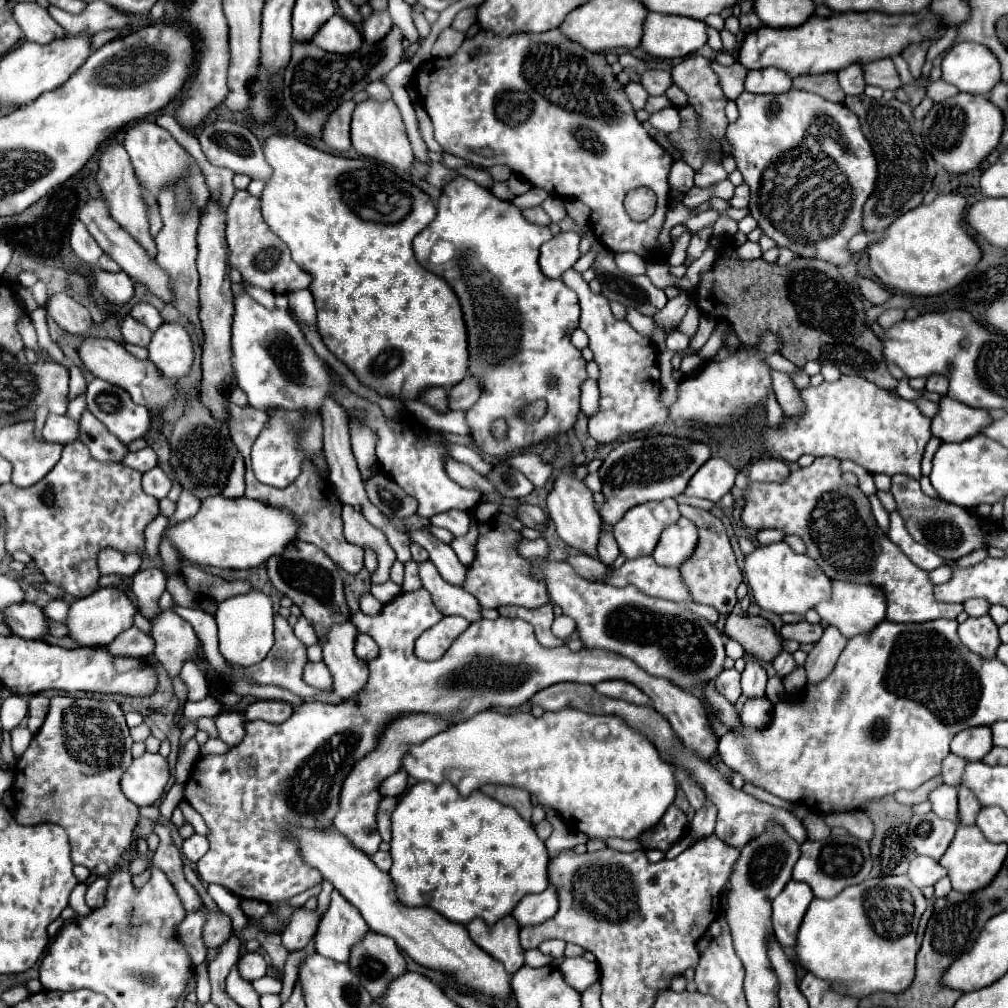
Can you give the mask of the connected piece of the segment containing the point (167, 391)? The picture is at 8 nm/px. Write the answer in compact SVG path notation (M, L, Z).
M85 337L83 343L77 347L77 353L85 365L85 369L103 381L109 381L117 387L123 387L131 399L139 405L145 405L149 409L165 409L169 401L173 401L173 395L177 393L177 381L165 377L151 361L141 361L133 357L121 343L115 343L111 339L101 337Z

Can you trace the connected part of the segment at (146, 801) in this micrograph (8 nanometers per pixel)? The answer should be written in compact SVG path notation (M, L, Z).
M143 753L133 759L121 777L121 791L139 807L155 805L169 779L169 765L159 753Z

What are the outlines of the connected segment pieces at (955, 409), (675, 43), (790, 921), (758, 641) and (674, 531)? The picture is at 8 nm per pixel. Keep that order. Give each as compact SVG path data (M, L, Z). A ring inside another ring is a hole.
M941 397L939 411L931 419L931 433L947 443L965 441L977 435L991 421L993 419L985 409L973 409L951 397Z
M649 13L641 47L651 57L675 59L695 53L705 43L707 43L705 21L681 15Z
M789 881L781 895L773 901L773 929L781 945L795 945L795 935L803 921L803 915L813 901L813 891L799 881Z
M729 615L723 633L727 639L741 643L745 653L757 661L773 661L783 649L773 625L763 617Z
M681 517L677 523L663 529L661 539L653 551L653 559L665 567L679 567L679 563L683 563L683 559L691 555L695 539L697 539L695 523Z

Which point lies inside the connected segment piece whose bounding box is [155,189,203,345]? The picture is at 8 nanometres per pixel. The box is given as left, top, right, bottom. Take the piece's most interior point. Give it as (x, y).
(176, 242)

